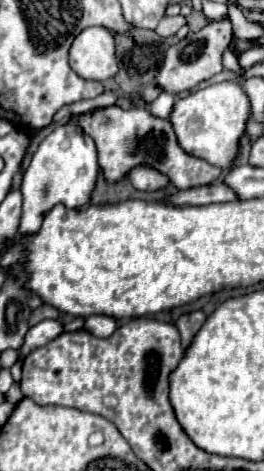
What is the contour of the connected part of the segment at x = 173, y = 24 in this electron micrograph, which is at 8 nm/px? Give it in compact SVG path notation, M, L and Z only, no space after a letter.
M164 16L160 20L160 24L156 26L156 32L162 34L162 36L172 36L180 30L180 26L186 24L186 18L184 16Z

